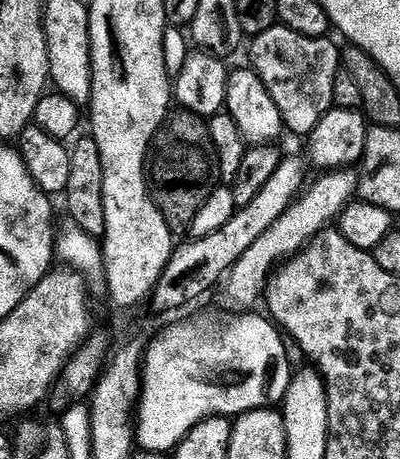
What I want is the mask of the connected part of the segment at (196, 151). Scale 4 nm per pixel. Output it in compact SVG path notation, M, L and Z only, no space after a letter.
M178 109L167 118L154 136L152 150L148 156L148 179L154 204L162 210L167 225L172 229L189 228L190 223L196 221L196 213L204 209L204 201L208 201L208 197L212 197L214 190L220 186L216 145L212 141L210 124L203 116Z

